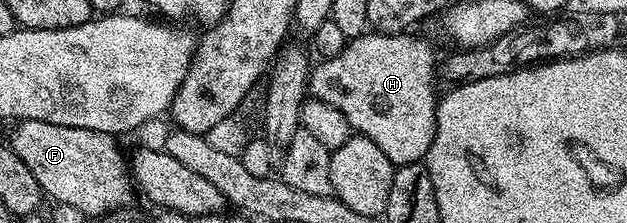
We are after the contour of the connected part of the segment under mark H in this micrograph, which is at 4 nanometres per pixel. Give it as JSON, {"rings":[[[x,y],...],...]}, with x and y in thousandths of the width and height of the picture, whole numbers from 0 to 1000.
{"rings":[[[585,139],[560,170],[537,247],[506,278],[494,327],[493,430],[525,462],[547,502],[563,592],[593,623],[630,749],[671,726],[694,619],[695,305],[699,256],[687,202],[662,152],[620,152]]]}

